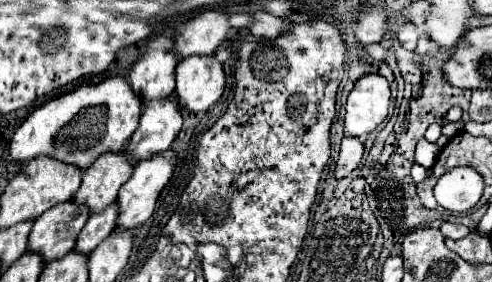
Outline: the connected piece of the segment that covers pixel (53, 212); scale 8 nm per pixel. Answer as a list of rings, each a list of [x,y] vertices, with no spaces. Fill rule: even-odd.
[[[72,201],[42,213],[30,231],[28,251],[42,257],[44,263],[62,259],[74,249],[76,237],[88,219],[88,209],[76,209]]]

